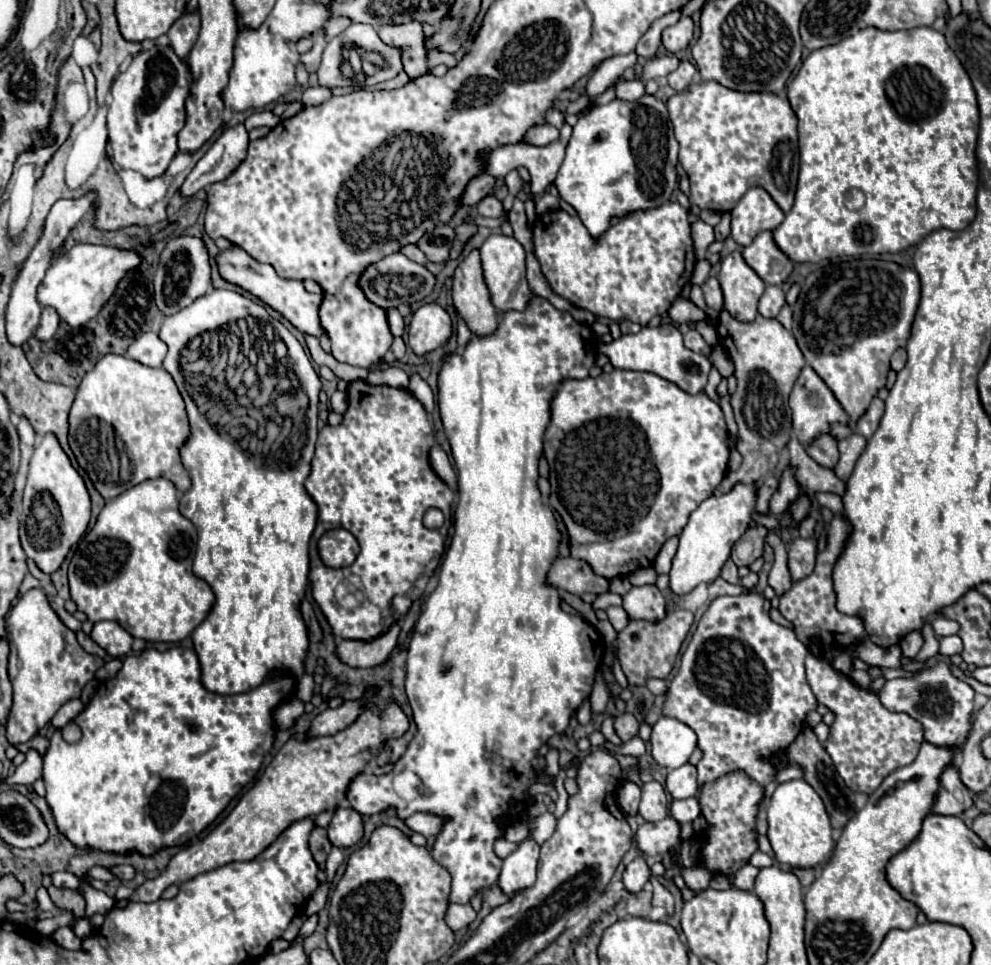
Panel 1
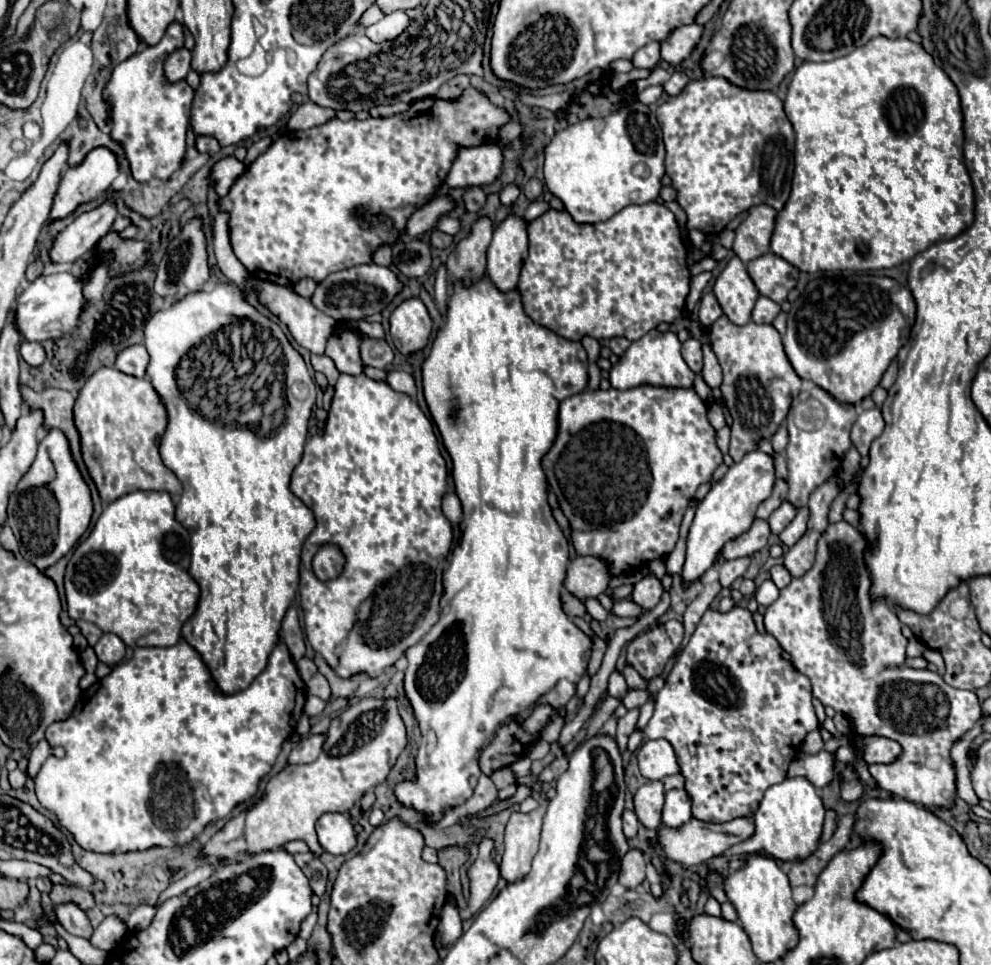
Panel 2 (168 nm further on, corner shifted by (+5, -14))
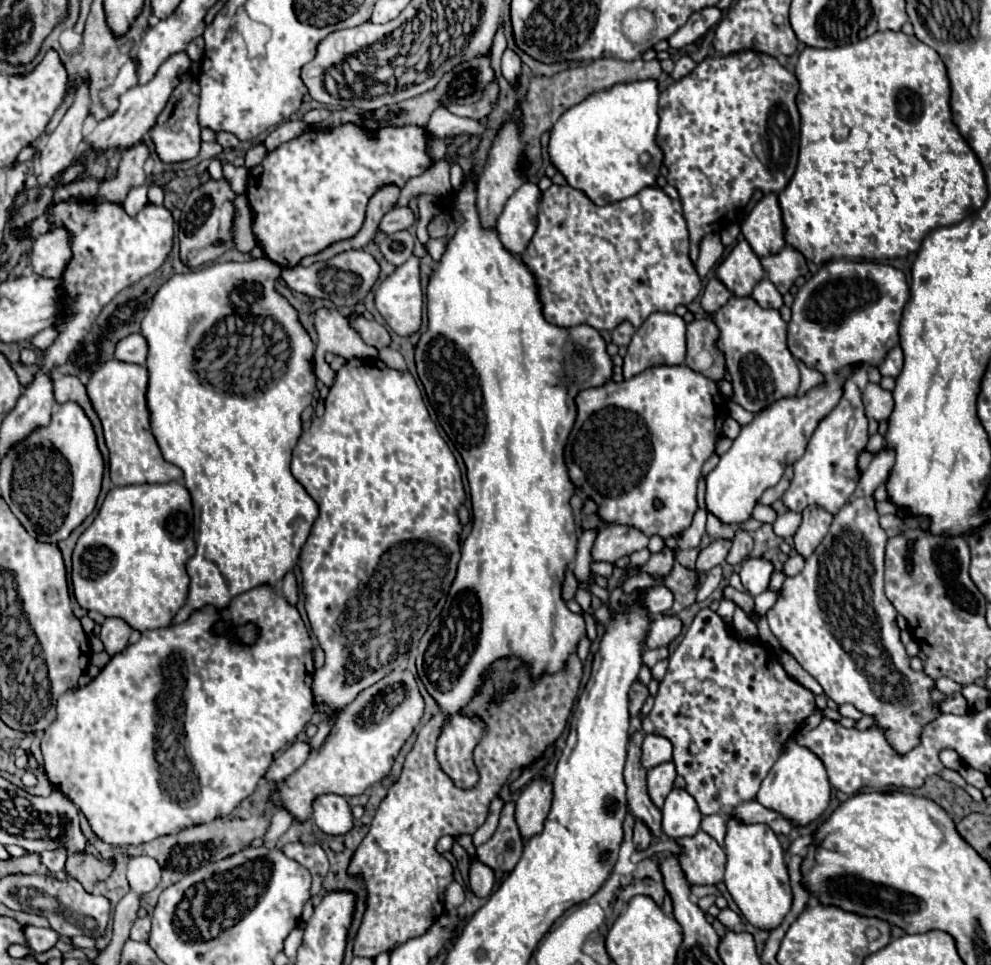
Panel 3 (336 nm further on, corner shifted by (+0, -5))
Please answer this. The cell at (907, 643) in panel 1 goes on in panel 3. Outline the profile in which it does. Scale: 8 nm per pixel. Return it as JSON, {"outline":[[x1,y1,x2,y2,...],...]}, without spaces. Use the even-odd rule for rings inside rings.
{"outline":[[884,446,862,472,852,498,834,516,830,532,824,536,816,552,806,558,804,570,794,578,786,578,780,598,768,610,766,618,782,650,796,658,796,662,822,686,828,698,836,704,854,704,860,712,874,716,876,726,888,728,890,744,900,754,906,754,920,742,922,726,938,716,938,704,944,694,932,688,932,678,910,668,910,658,900,642,900,630,896,626,896,610,884,594,884,546,888,536,878,524,876,500,872,496,874,490,888,480,892,466,894,450]]}

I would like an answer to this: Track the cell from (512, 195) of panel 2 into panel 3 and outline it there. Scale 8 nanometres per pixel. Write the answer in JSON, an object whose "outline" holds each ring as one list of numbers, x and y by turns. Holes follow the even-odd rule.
{"outline":[[506,48,504,54,502,54,502,66,500,66,500,70,502,70,502,76,510,84,516,84,516,78,520,74,520,66,522,66,522,62,520,62,518,54,512,48]]}

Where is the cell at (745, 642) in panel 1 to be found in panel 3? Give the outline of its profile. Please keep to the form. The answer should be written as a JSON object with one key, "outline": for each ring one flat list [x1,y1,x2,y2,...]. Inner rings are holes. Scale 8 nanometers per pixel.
{"outline":[[700,610,686,630,680,646,670,656,670,666,660,682,656,702,642,720,646,734,664,736,672,742,674,764,686,780,686,792,696,800,702,814,718,814,732,810,740,802,752,800,784,750,788,738,796,734,800,724,816,710,810,690,792,680,776,656,762,644,750,644,730,634,716,612]]}

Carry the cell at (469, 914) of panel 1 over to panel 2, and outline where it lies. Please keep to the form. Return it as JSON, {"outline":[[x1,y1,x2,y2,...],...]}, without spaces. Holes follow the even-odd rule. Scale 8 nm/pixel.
{"outline":[[483,837,479,843,479,857,473,863,473,867,469,869,469,879,471,879,471,899,469,905,465,909,467,919,473,917,483,903,491,897,497,881,499,881,499,865,497,861,491,857,493,853,494,841,491,837]]}

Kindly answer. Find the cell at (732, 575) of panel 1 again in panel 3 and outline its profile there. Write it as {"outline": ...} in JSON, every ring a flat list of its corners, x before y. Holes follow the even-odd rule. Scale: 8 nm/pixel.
{"outline":[[736,530,734,538,732,538,732,548,726,556,726,562,732,564,732,566,738,566,742,560,746,560,750,556,750,550,752,550,752,536,750,532,746,530]]}

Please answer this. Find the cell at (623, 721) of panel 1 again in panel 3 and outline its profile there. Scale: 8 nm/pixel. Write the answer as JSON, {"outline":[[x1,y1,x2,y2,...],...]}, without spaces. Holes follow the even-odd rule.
{"outline":[[636,680,634,686,630,688,630,714,632,714,632,716,640,714,640,708,642,708,642,704,644,704,646,698,648,698,648,688,646,688,646,684,642,684,640,680]]}

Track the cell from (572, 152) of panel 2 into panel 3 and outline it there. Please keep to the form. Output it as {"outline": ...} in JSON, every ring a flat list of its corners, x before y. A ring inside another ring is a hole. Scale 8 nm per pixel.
{"outline":[[638,80,628,84,614,84,608,90,600,90,584,98,580,104,566,110,550,132,550,160,552,164,566,176,568,184,584,190,588,198,598,204,612,204,624,198,634,196,646,186,652,186,658,176,658,168,662,164,662,150,656,144,656,130,658,130,658,84,656,80],[648,152,652,156,650,164,642,164,640,156]]}

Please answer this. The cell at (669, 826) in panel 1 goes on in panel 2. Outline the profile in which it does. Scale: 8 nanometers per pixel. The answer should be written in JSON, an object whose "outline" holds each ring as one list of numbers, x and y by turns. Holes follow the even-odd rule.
{"outline":[[741,817,741,819,733,819,729,823,721,823,721,825,713,825,713,823,703,823,703,821,697,821,697,819,691,819,689,823,673,829,673,827,661,827,659,833,657,833,657,843,661,847,661,853,671,859,671,861,677,861,685,867,689,865,699,865,715,855,721,855,725,853,729,847,733,847,735,843,741,843,745,839,749,839,755,831,755,825,753,825,753,819,751,817]]}

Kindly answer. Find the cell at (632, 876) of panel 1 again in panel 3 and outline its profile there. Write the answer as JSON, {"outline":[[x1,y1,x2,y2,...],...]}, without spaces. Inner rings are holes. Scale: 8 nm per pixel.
{"outline":[[636,820,636,824,634,824,634,844,636,844,636,850,648,848,650,840,652,840,652,834,650,834,648,826,642,820]]}

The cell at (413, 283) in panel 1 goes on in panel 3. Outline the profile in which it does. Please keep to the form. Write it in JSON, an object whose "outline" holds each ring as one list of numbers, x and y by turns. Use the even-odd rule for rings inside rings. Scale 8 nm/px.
{"outline":[[348,250,342,254,336,254,334,258,330,258,326,262,316,262,312,266,300,266,298,264,294,268,284,268,282,278,292,290,296,290,300,294,328,300,334,306,354,306,374,286,378,272,380,272,380,266,374,260,374,256,370,256,364,250]]}

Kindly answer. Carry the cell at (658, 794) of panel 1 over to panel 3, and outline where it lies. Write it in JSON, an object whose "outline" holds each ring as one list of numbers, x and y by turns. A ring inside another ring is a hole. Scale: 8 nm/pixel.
{"outline":[[664,762,662,766,654,766,648,770,648,794,658,808,662,808,666,794,672,790,674,778,676,778,674,762]]}

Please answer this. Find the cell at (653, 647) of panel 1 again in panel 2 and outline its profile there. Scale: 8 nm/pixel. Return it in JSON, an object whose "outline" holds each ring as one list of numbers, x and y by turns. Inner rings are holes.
{"outline":[[667,621,651,627,629,641,625,663,629,663,645,681,661,675,667,661,675,655,683,641,683,623]]}

